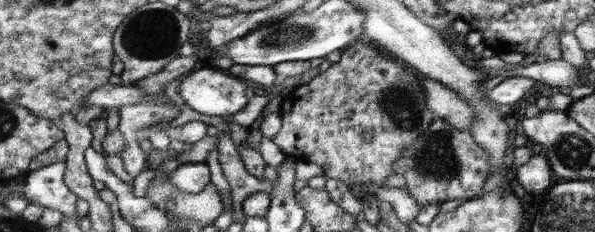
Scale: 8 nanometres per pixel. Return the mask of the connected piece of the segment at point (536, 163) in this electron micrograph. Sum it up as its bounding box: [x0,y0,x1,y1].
[516,155,557,192]

